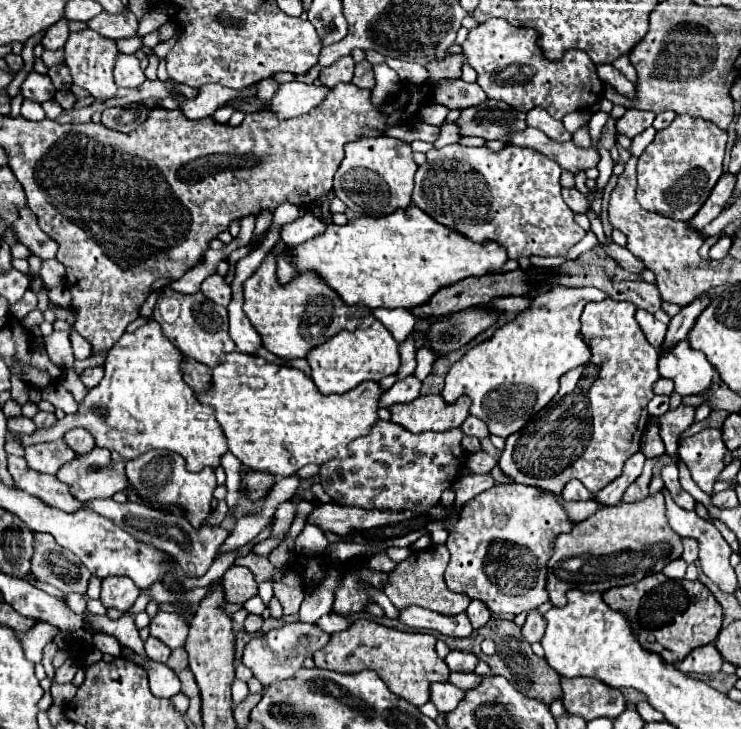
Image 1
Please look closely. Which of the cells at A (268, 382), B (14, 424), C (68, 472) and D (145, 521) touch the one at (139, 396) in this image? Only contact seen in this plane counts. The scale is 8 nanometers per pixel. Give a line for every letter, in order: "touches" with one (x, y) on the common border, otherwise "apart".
A: touches (215, 419)
B: touches (26, 433)
C: touches (103, 447)
D: apart

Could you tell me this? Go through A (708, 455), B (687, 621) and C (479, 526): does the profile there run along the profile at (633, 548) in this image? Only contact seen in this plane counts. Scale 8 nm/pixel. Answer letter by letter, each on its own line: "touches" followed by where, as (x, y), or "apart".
A: apart
B: touches (631, 583)
C: touches (550, 557)

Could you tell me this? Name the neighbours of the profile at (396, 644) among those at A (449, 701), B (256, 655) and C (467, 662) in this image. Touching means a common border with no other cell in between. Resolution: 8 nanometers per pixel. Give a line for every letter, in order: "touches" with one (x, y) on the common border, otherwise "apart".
A: touches (429, 686)
B: touches (323, 646)
C: touches (447, 664)

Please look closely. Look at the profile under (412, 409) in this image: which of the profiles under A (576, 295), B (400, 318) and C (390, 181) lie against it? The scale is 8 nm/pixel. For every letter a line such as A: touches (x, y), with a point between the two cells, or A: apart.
A: touches (457, 399)
B: apart
C: apart

